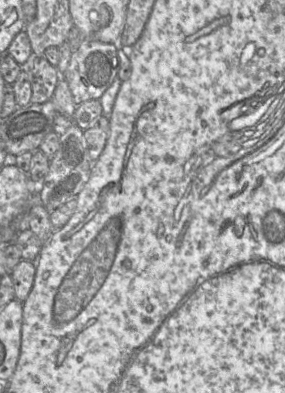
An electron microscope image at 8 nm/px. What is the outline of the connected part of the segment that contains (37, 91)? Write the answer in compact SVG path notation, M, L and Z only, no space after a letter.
M33 52L22 70L29 70L32 76L32 104L41 104L52 99L58 83L57 68L44 55Z

